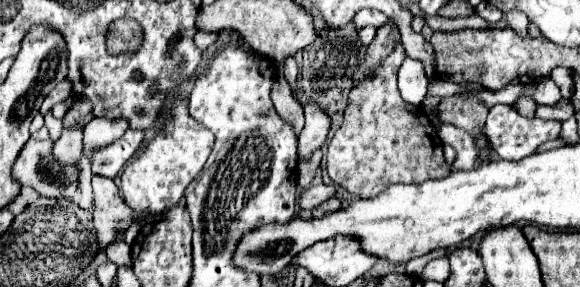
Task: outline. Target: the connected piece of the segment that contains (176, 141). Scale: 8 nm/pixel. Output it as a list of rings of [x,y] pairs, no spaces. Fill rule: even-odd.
[[[176,100],[172,104],[174,120],[168,122],[144,148],[144,154],[132,158],[122,172],[122,196],[124,202],[134,210],[150,210],[152,214],[162,214],[172,208],[184,194],[184,188],[202,170],[206,158],[214,146],[214,134],[196,122],[188,114],[186,100]],[[164,186],[168,190],[164,190]]]

